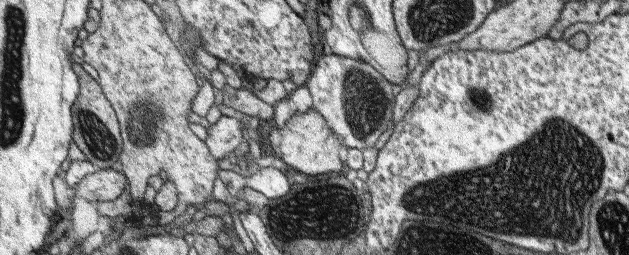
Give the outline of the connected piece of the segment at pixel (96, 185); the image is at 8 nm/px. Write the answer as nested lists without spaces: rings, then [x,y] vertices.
[[[119,168],[99,169],[77,185],[77,196],[89,201],[118,200],[128,186],[129,178]]]

